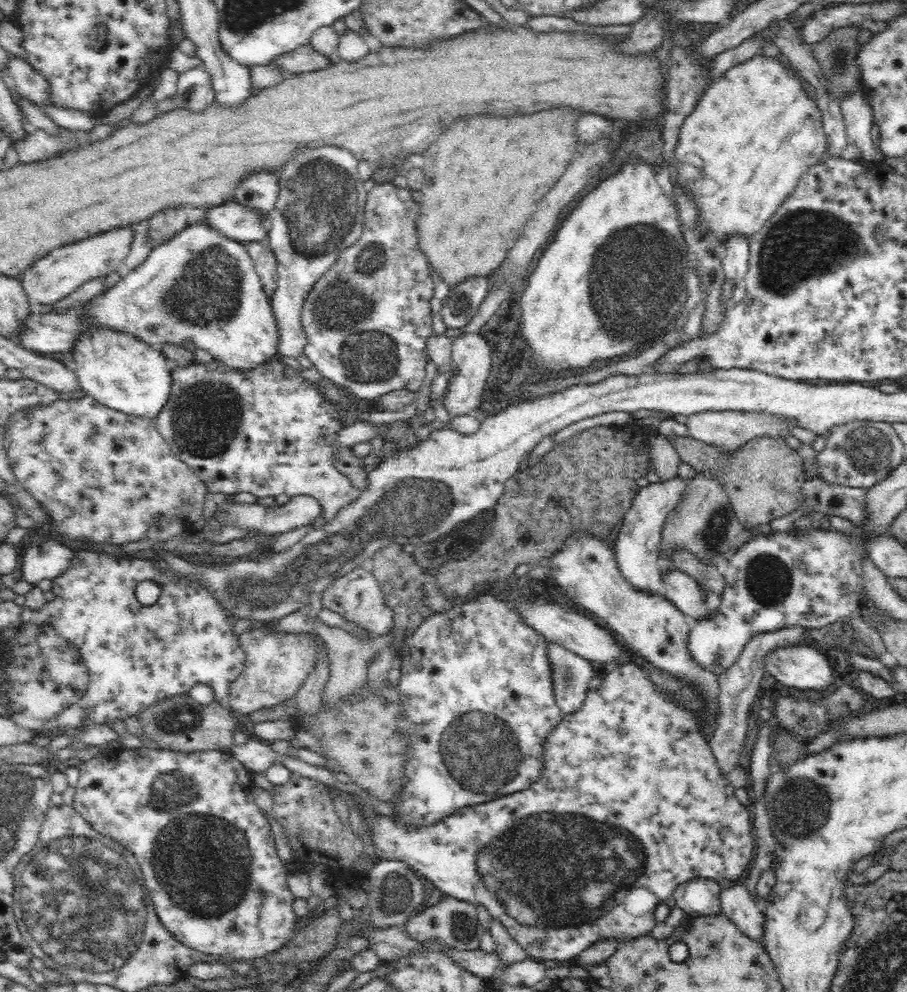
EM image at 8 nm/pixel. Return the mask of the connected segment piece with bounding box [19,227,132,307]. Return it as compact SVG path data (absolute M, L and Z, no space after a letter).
M130 227L114 229L77 243L64 245L34 262L19 276L29 307L54 305L58 300L74 293L84 282L95 277L105 277L116 271L127 258L132 242L130 230Z

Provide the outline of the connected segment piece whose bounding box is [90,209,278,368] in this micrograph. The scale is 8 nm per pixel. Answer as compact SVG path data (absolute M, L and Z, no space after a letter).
M207 209L192 213L189 224L167 243L154 247L140 268L122 278L108 294L94 299L90 303L90 311L99 318L100 323L128 331L158 349L160 343L183 343L186 339L192 339L196 347L238 368L250 368L266 358L277 356L278 332L270 311L270 295L264 291L246 246L211 224L207 220Z

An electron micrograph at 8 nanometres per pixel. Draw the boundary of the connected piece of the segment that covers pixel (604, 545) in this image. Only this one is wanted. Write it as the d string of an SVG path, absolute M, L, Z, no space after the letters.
M574 528L570 530L559 550L544 563L551 570L552 580L560 584L570 594L570 598L602 618L606 622L605 626L619 636L629 649L645 657L661 671L667 671L697 685L706 694L705 708L717 704L719 675L698 668L690 659L690 653L686 649L690 627L684 619L685 612L665 596L652 596L636 591L620 575L614 556L605 536L592 534L583 528Z

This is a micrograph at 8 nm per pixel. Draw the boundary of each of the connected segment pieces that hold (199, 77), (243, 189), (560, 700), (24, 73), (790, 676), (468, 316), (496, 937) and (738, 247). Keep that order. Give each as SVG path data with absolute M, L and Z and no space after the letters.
M201 66L179 76L177 93L175 94L177 106L200 110L214 99L210 75Z
M270 171L253 174L246 178L235 194L234 200L244 206L253 206L270 217L280 192L279 180Z
M546 639L544 651L550 669L548 679L552 683L552 694L561 713L580 710L596 674L592 662L553 640Z
M13 56L9 65L10 68L5 78L11 79L22 96L40 106L55 105L51 99L53 94L50 91L49 80L42 73L37 72L28 60L24 61L24 59Z
M787 645L764 652L762 670L784 686L826 689L833 681L827 654L807 645Z
M472 276L466 278L464 282L452 286L448 295L441 300L442 308L440 310L441 317L446 324L447 330L463 330L472 322L472 318L479 311L481 303L484 301L488 293L489 284L484 276Z
M492 920L491 935L496 949L496 961L498 961L496 975L503 976L507 970L516 963L522 962L528 958L525 950L512 938L512 935L502 926L502 923Z
M732 232L723 241L724 270L726 277L735 284L741 279L745 279L749 270L751 258L749 238L750 236L746 234Z

